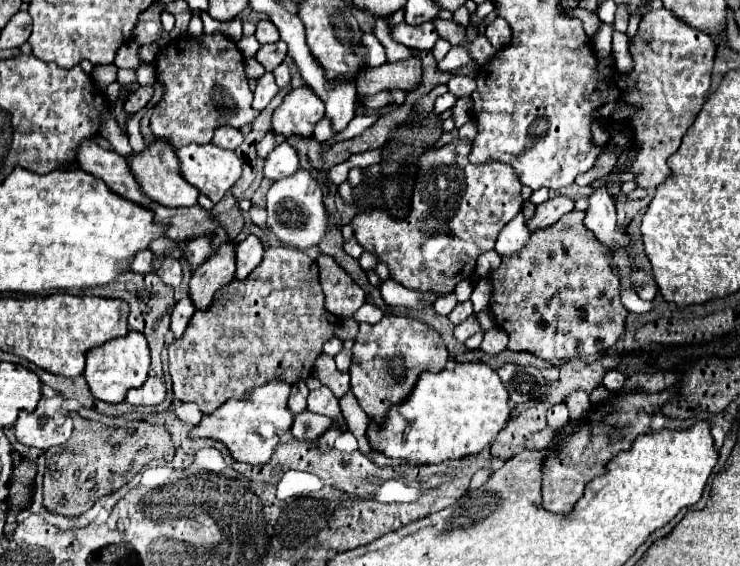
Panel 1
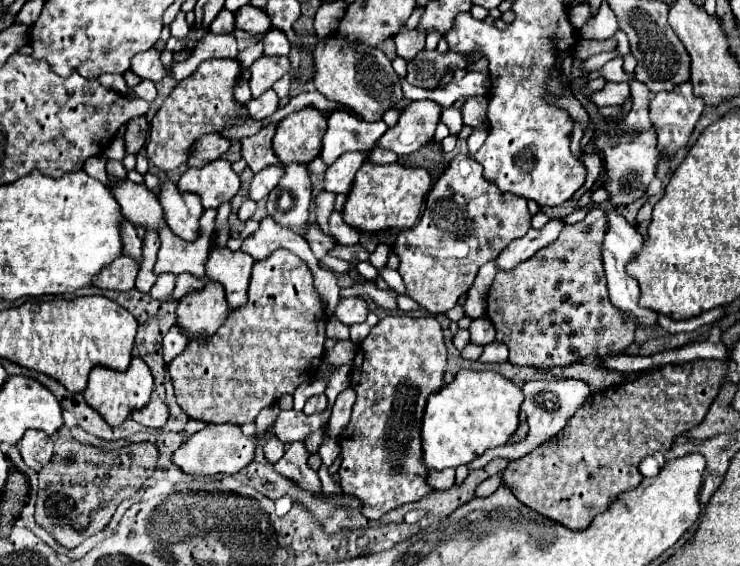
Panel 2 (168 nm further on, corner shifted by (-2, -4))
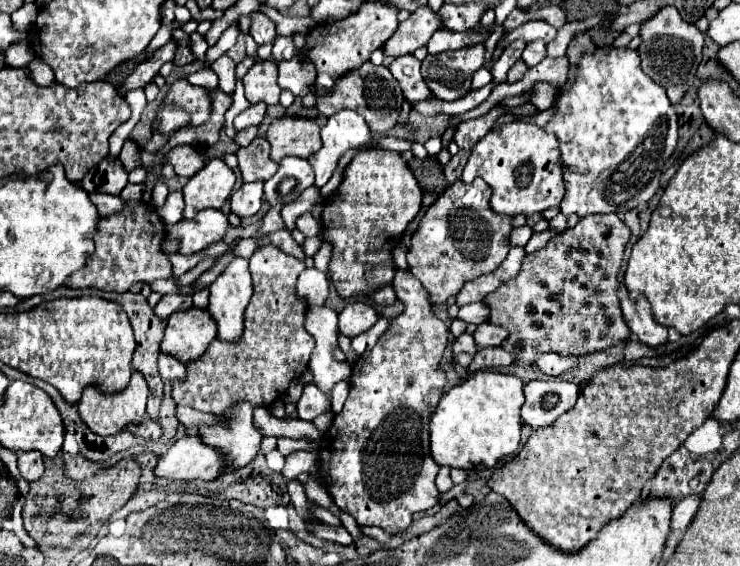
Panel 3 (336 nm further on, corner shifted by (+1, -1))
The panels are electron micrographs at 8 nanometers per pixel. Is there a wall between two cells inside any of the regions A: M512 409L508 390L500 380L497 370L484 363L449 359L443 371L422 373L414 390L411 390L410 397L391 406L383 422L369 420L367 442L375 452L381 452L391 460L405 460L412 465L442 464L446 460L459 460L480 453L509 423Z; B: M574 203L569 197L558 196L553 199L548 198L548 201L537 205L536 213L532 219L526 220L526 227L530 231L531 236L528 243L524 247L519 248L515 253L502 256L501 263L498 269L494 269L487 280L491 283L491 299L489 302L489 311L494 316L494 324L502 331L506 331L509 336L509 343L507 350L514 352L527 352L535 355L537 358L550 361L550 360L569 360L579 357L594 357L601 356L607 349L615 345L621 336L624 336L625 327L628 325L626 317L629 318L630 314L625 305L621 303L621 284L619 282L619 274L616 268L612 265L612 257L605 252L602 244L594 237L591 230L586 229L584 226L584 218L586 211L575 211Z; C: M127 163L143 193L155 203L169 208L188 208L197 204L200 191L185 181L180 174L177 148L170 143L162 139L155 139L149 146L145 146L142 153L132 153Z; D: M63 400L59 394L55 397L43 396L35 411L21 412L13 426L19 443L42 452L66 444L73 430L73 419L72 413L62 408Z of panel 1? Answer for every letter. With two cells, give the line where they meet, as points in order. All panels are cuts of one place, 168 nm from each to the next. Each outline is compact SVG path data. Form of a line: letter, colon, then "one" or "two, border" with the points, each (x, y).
A: one
B: two, border (573, 210), (548, 227), (540, 228), (531, 233)
C: one
D: one

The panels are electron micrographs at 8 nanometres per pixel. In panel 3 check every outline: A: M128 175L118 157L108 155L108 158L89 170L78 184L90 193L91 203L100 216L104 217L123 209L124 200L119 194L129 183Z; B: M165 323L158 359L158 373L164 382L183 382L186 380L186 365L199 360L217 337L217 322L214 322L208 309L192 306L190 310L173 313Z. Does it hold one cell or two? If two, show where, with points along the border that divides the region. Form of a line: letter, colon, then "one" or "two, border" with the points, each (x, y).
A: two, border (90, 193), (92, 191), (99, 191), (119, 196)
B: two, border (160, 353), (175, 357), (185, 365)

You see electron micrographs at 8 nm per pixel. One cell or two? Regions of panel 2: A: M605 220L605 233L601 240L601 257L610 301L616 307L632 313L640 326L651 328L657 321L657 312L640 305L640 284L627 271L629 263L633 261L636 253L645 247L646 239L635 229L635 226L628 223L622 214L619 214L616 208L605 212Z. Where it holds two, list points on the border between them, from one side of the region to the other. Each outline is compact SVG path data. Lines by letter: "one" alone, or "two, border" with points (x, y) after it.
A: one

